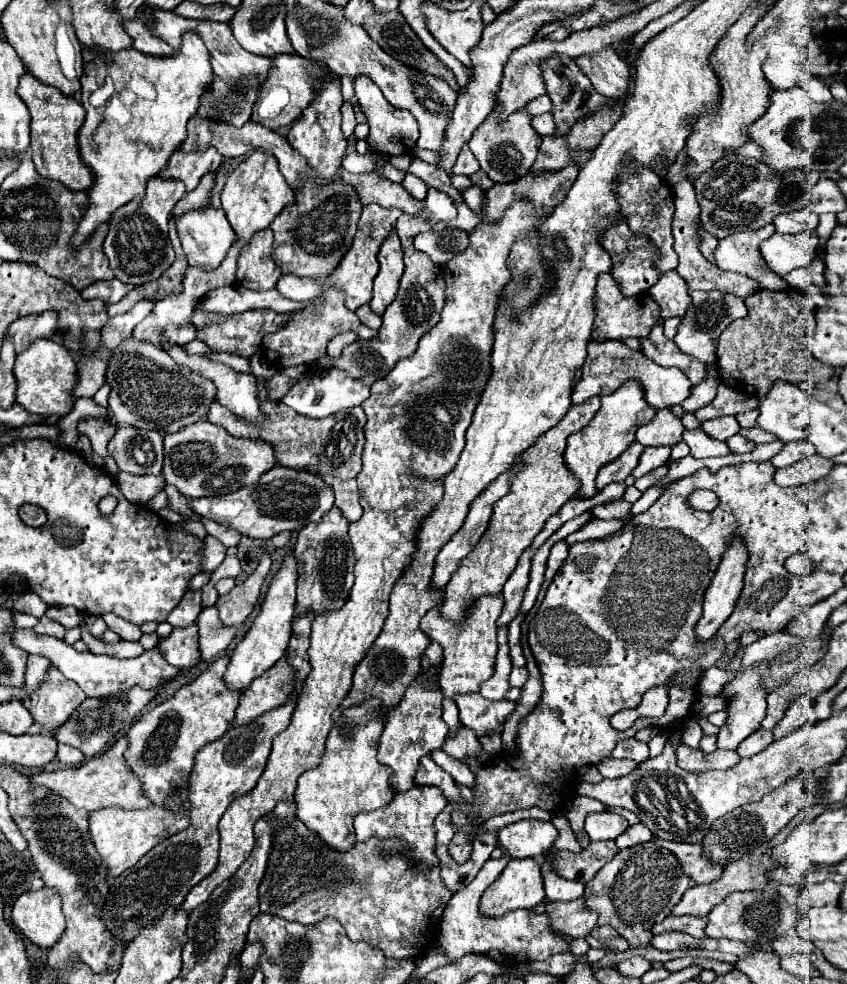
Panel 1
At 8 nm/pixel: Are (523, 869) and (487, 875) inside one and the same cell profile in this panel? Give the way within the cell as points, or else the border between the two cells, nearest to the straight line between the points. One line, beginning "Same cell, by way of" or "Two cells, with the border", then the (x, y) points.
Two cells, with the border (512, 858), (503, 872), (497, 876), (497, 880), (483, 892), (478, 903), (479, 912), (485, 918), (502, 918), (505, 914), (518, 909), (532, 910)

